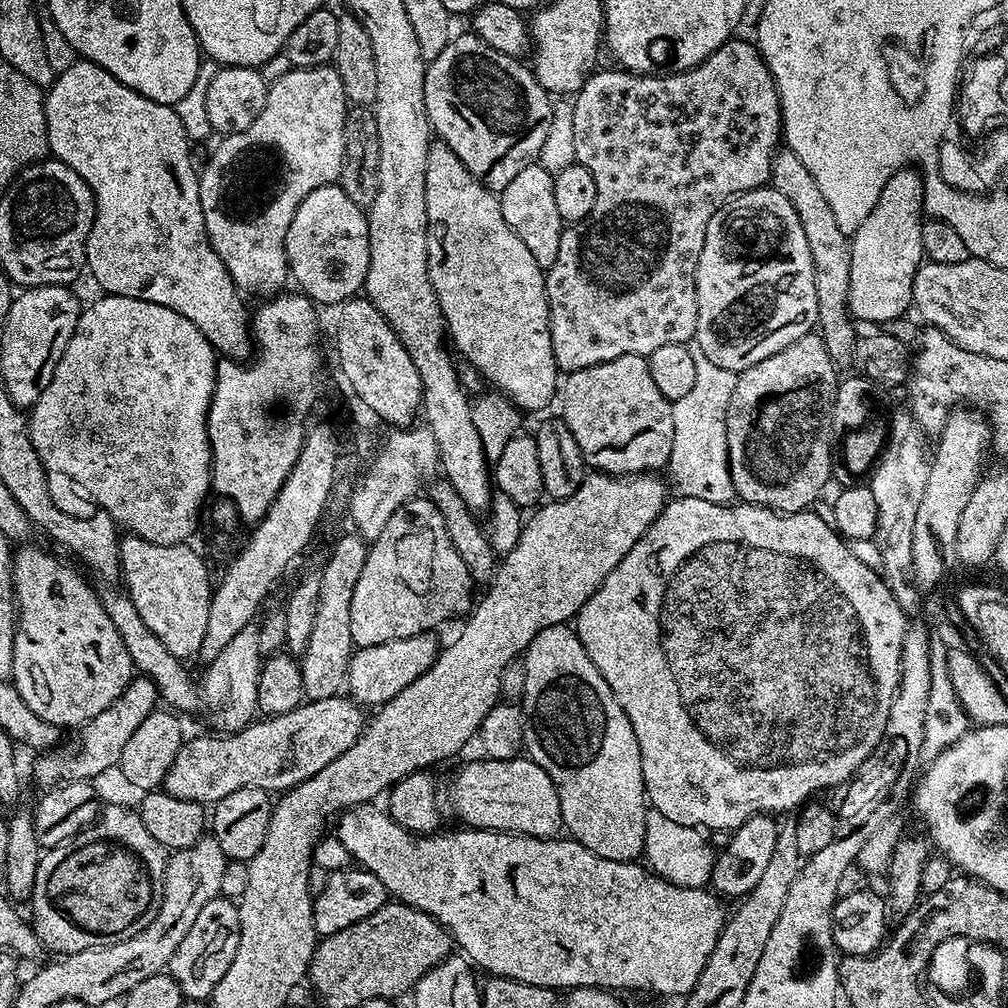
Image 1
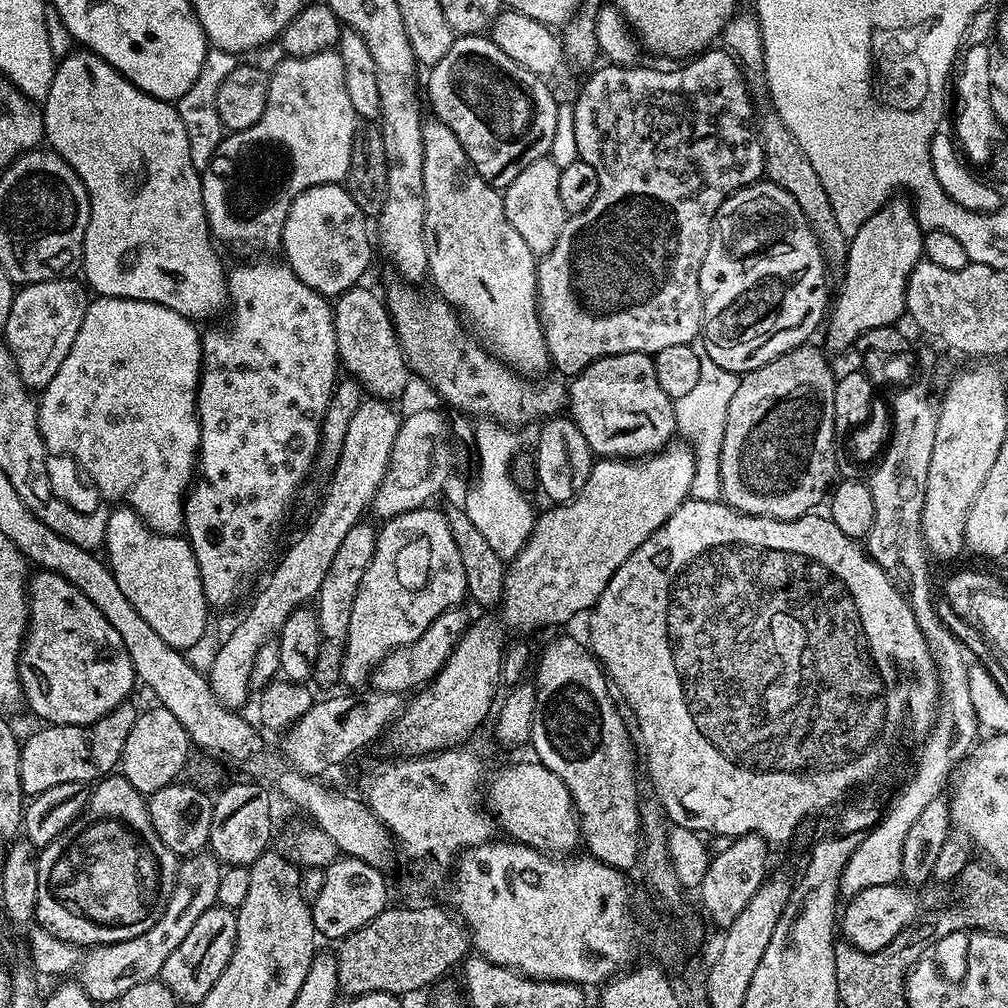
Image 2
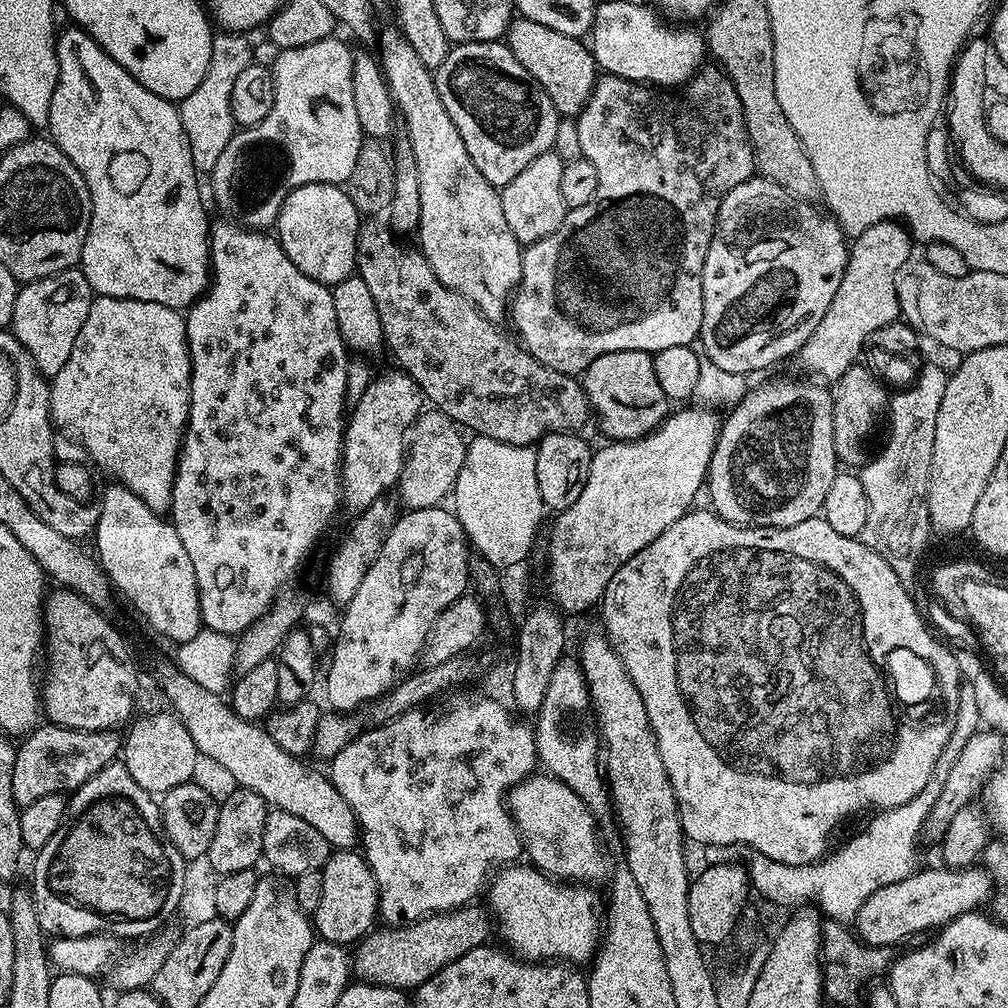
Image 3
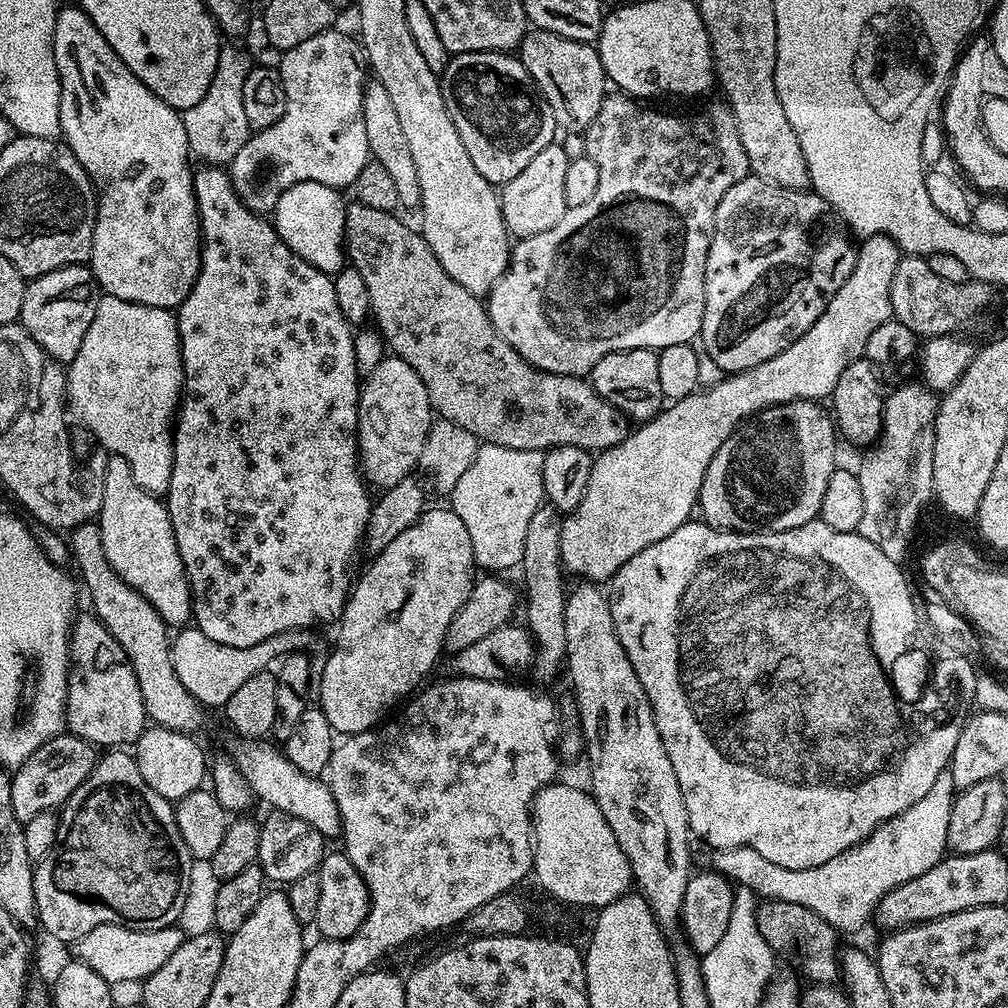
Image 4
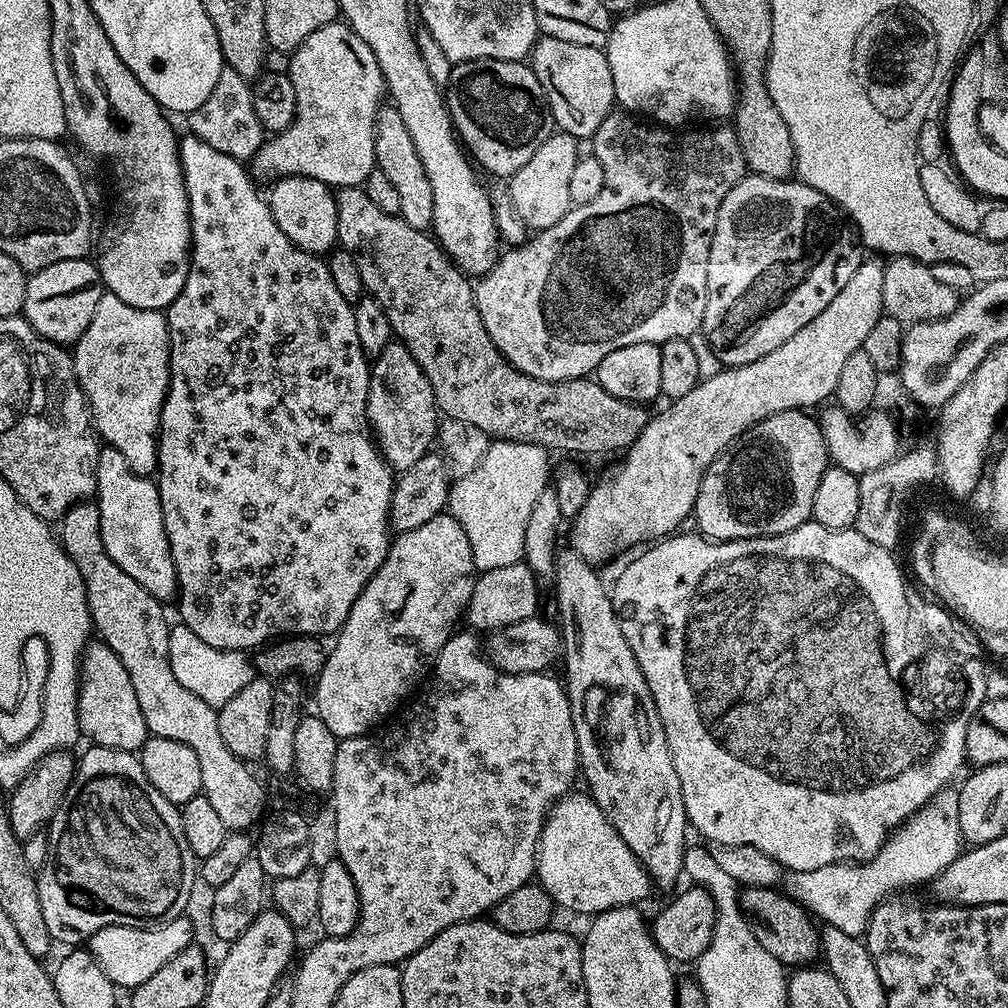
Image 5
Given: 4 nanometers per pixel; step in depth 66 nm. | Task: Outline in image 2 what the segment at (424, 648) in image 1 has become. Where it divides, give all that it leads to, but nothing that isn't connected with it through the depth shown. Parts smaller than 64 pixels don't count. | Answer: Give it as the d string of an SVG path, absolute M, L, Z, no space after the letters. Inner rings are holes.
M457 606L446 610L442 615L431 624L414 642L410 642L404 648L395 648L388 653L370 673L370 684L377 692L399 692L401 694L411 690L422 688L429 680L435 678L442 670L446 658L454 650L454 646L463 636L464 631L468 629L470 617L464 613L463 607Z

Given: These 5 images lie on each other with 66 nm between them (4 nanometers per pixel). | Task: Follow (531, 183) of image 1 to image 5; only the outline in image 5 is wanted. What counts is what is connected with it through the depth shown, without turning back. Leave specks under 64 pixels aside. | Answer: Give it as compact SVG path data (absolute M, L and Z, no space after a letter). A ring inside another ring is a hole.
M553 131L552 136L546 138L538 150L534 150L526 166L522 166L522 170L507 181L508 197L518 218L522 218L525 229L539 230L554 226L554 222L558 222L574 206L570 198L570 174L578 158L576 142L577 137L568 132Z

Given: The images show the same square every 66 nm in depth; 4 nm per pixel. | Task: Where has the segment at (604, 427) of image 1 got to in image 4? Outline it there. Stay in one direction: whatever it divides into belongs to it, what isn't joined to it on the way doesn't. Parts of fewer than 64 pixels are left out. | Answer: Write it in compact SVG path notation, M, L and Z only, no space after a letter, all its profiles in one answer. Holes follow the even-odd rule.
M650 348L618 350L606 354L593 366L590 381L601 398L608 400L617 411L623 413L632 422L652 419L666 404L658 378L658 355Z

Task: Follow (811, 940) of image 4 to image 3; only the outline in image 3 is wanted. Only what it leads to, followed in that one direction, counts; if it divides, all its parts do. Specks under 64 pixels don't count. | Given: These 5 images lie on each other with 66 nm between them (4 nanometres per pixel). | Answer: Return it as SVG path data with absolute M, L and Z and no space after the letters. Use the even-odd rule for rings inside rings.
M829 919L823 921L820 929L820 972L824 975L824 995L829 1001L852 1004L859 996L861 999L865 985L873 978L883 977L891 968L893 959L892 948L874 948L861 942L847 923Z

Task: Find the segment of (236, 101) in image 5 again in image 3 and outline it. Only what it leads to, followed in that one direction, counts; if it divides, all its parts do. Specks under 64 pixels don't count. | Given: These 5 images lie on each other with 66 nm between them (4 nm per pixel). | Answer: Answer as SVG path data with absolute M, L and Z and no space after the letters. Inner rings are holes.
M218 32L212 37L210 63L206 75L193 94L179 101L178 107L182 126L190 144L191 161L197 173L211 173L214 163L236 133L233 111L230 110L230 93L234 81L246 67L254 62L252 48L245 35L239 33Z

